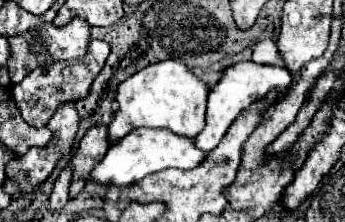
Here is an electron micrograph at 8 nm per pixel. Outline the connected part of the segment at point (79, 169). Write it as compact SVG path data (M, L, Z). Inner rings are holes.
M98 123L96 127L90 127L80 139L76 153L70 159L70 165L74 167L70 197L76 197L84 189L90 179L90 171L94 169L94 163L102 161L102 155L106 155L106 147L110 147L110 139L106 139L106 127L108 125Z

